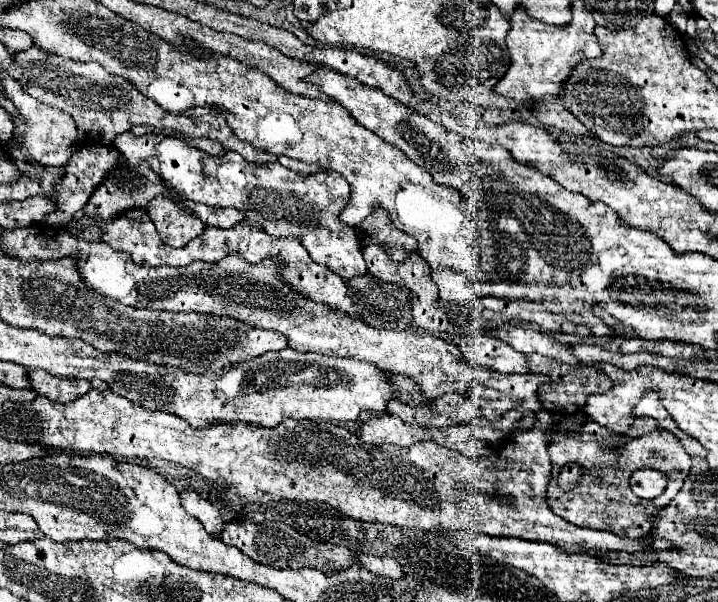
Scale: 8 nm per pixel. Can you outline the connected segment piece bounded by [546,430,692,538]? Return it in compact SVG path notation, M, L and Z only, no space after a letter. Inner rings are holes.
M652 432L638 440L628 442L624 448L614 448L610 452L604 452L598 442L580 442L574 438L561 438L550 442L550 462L552 462L552 478L556 478L564 464L578 462L584 468L582 482L572 492L548 492L550 510L568 520L570 524L582 526L582 528L594 528L612 532L620 537L642 538L652 532L652 524L660 508L666 508L670 504L670 498L682 488L684 478L688 476L692 458L684 452L682 444L670 434L670 432ZM662 456L662 462L656 458ZM638 468L658 468L668 476L668 488L662 496L662 502L646 502L642 498L636 498L630 490L630 476ZM640 510L640 512L636 512Z

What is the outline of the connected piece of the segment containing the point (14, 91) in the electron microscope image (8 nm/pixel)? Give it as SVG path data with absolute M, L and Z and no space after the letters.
M8 74L2 76L2 86L4 86L4 96L10 98L14 102L14 106L18 108L20 116L24 116L24 120L16 118L14 116L14 122L16 122L16 130L14 130L14 138L22 138L22 148L20 152L26 154L26 156L32 156L38 164L46 164L46 166L64 166L70 156L80 148L80 142L78 142L78 132L76 132L76 124L74 120L62 112L62 110L56 110L56 108L50 108L38 100L34 100L30 94L22 92L22 86L12 80Z

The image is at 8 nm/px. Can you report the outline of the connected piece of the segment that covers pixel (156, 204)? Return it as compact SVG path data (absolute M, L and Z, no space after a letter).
M156 196L156 200L150 200L148 216L154 222L162 242L174 248L186 246L204 230L204 224L196 216L178 212L178 208L164 196Z

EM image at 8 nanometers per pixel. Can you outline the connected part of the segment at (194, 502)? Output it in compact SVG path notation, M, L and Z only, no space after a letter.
M190 490L182 492L180 498L182 498L182 506L186 508L186 512L190 516L198 518L202 522L202 526L206 528L206 532L210 532L212 536L218 538L218 532L222 532L222 528L224 528L218 508L212 506L208 500L204 500L200 494L190 492Z

